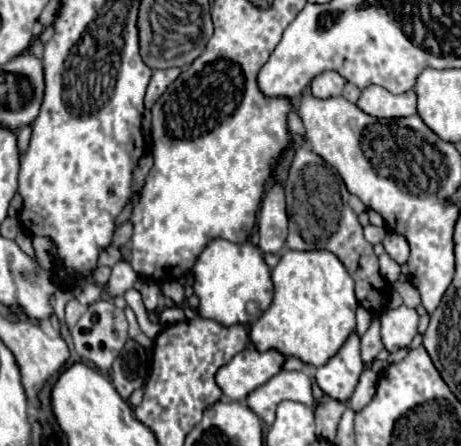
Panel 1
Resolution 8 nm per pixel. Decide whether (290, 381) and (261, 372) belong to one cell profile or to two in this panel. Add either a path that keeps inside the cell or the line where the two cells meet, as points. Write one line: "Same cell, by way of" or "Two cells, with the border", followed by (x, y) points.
Two cells, with the border (246, 401), (247, 396), (253, 390), (266, 384), (282, 369)

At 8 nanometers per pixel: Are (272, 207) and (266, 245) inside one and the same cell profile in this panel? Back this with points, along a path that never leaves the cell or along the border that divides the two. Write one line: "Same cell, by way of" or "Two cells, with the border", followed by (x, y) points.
Same cell, by way of (264, 226)

